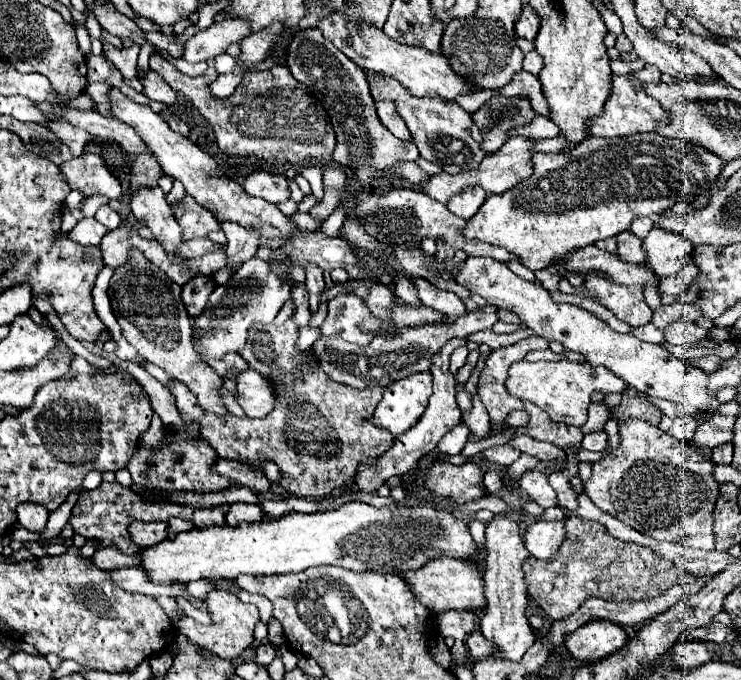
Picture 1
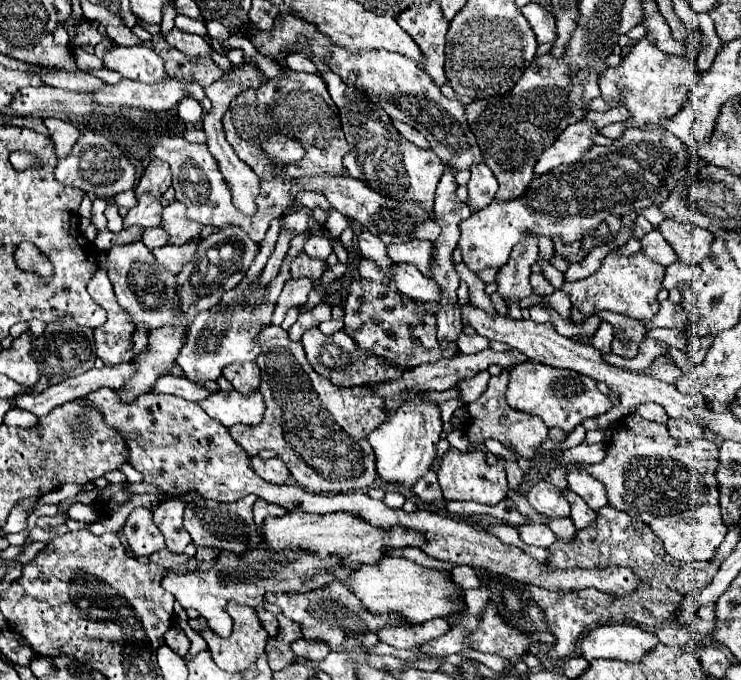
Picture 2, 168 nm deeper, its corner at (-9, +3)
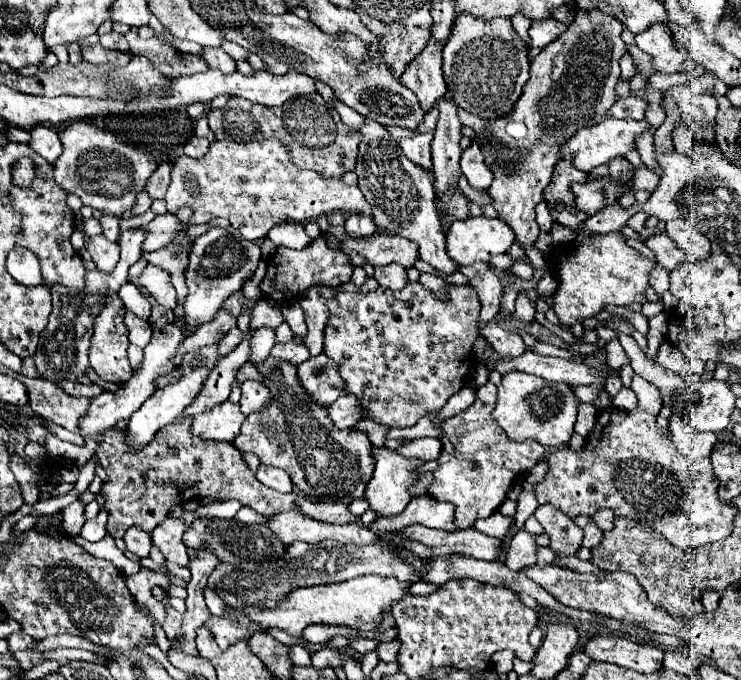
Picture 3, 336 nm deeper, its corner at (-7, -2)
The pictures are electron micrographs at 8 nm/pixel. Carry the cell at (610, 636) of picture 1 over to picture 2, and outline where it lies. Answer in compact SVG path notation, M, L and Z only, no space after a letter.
M610 623L592 629L580 643L582 657L592 659L624 659L640 661L650 649L654 649L658 637L632 623Z

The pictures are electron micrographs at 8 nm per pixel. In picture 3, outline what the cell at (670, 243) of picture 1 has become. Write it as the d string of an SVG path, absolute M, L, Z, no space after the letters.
M676 218L666 222L666 234L688 254L688 260L704 260L710 254L710 240L696 230L690 220Z

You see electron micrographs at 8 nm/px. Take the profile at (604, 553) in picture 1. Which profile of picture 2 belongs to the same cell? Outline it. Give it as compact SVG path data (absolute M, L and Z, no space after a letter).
M604 505L598 509L596 519L584 527L578 529L572 541L556 541L548 549L548 559L542 561L546 567L552 569L602 569L608 565L624 565L632 569L632 573L640 579L640 585L636 591L624 597L614 597L608 593L602 593L598 589L584 589L584 591L550 591L546 587L530 585L530 595L538 603L538 607L544 611L548 629L554 633L556 643L548 651L552 659L560 659L572 653L576 639L592 625L606 625L606 623L636 623L642 627L660 625L664 621L674 621L676 605L684 599L686 593L700 593L704 585L712 581L716 575L720 561L676 561L670 557L662 541L650 531L650 527L610 505Z

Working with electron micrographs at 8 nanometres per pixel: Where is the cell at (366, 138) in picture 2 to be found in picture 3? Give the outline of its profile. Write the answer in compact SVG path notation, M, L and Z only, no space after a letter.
M366 120L366 124L360 128L360 134L364 134L364 142L360 144L360 158L356 162L356 174L358 174L358 186L364 194L364 198L374 206L374 224L376 228L390 230L402 238L408 238L418 244L418 258L426 264L434 266L436 270L444 274L456 274L458 266L452 262L444 250L444 228L438 216L438 210L434 206L434 176L428 170L420 170L404 158L404 152L396 142L392 142L392 136L386 132L384 126L380 126L374 120Z

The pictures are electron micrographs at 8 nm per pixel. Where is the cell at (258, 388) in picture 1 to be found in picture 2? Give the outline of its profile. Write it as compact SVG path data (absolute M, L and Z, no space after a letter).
M236 389L218 391L210 397L198 401L198 405L212 417L218 419L224 427L234 423L258 425L266 411L266 403L262 399L260 389L254 389L250 395L242 395Z

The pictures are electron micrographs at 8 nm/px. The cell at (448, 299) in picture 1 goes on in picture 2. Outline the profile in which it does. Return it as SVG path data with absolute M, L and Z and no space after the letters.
M394 265L394 275L398 277L396 287L400 293L418 301L434 301L434 305L442 299L442 289L436 281L422 275L414 265Z

